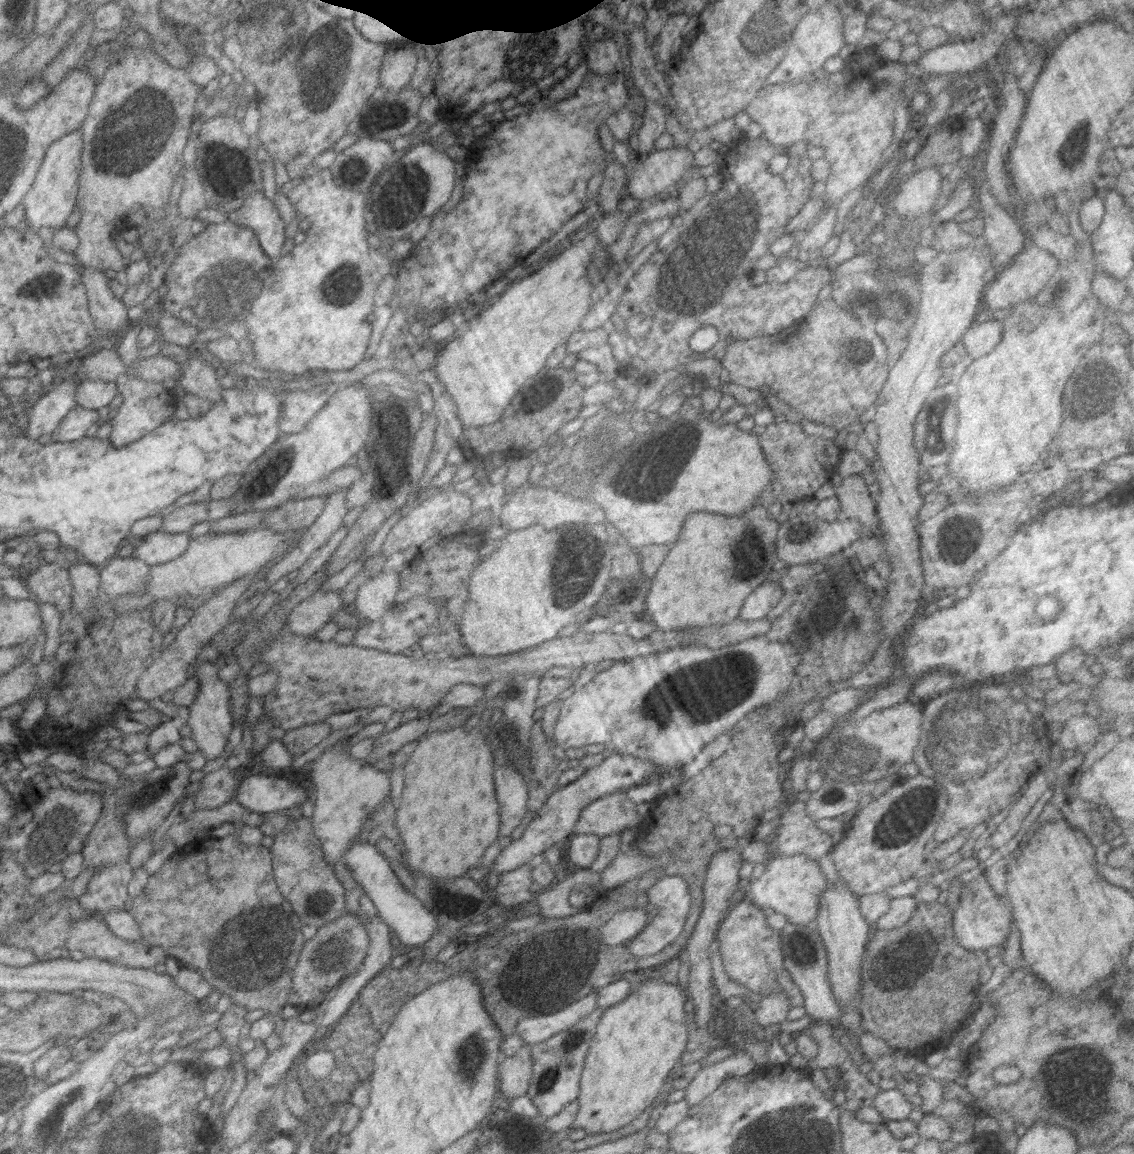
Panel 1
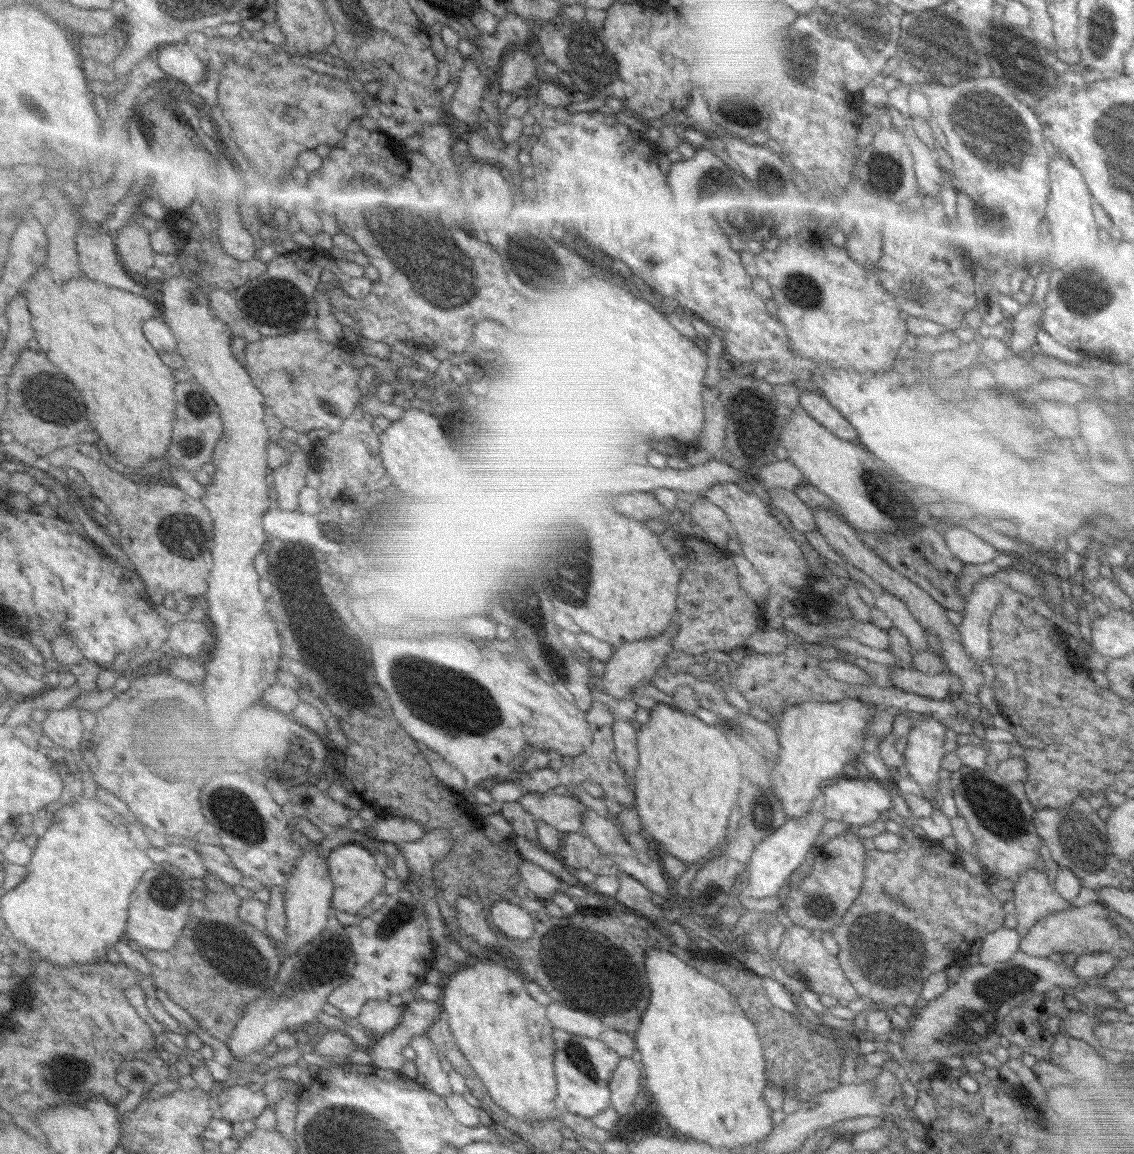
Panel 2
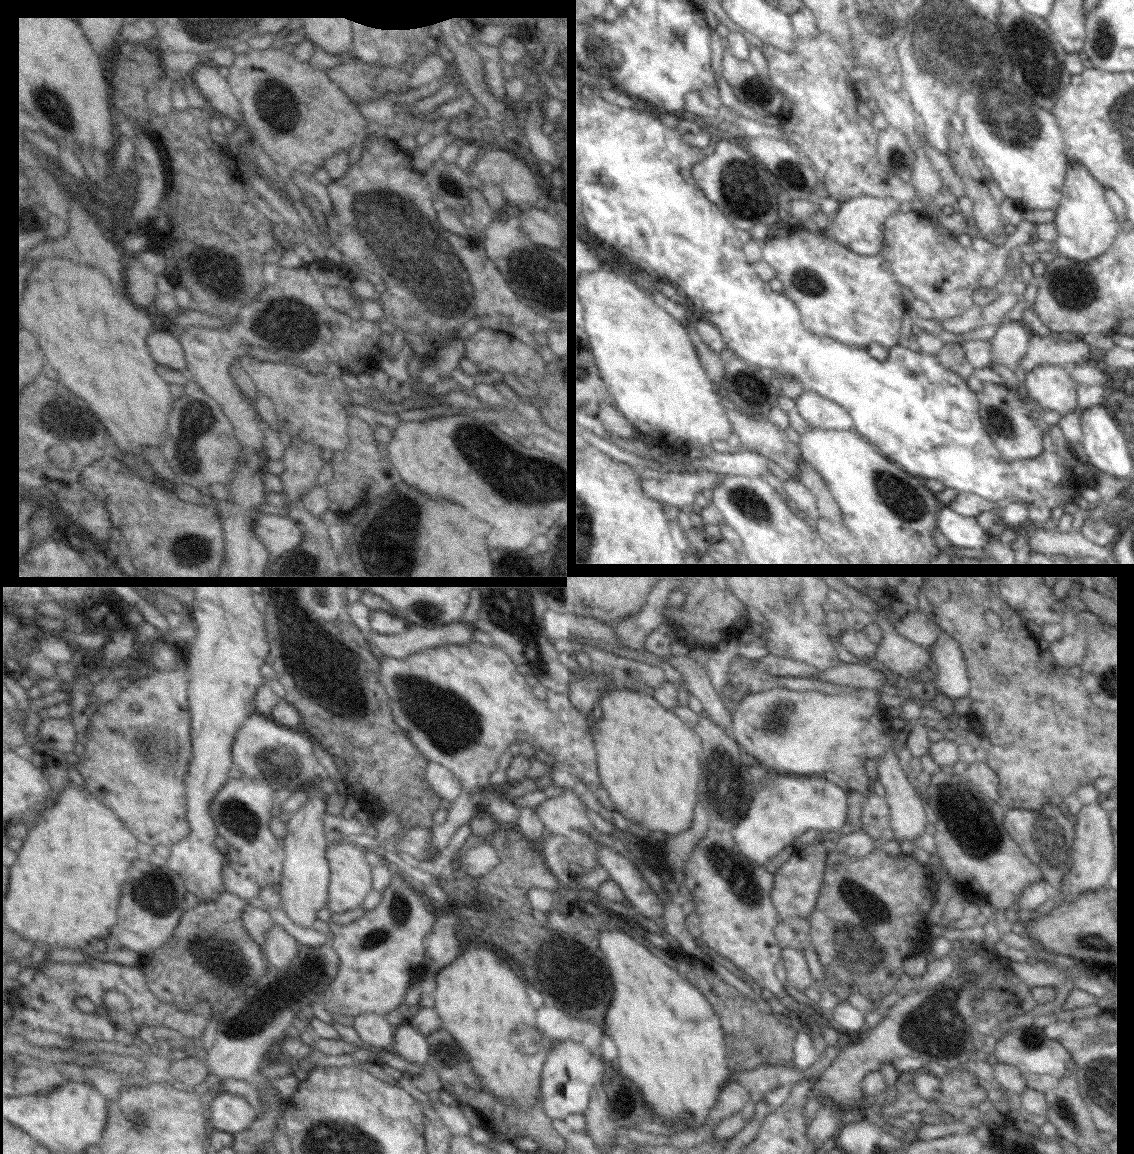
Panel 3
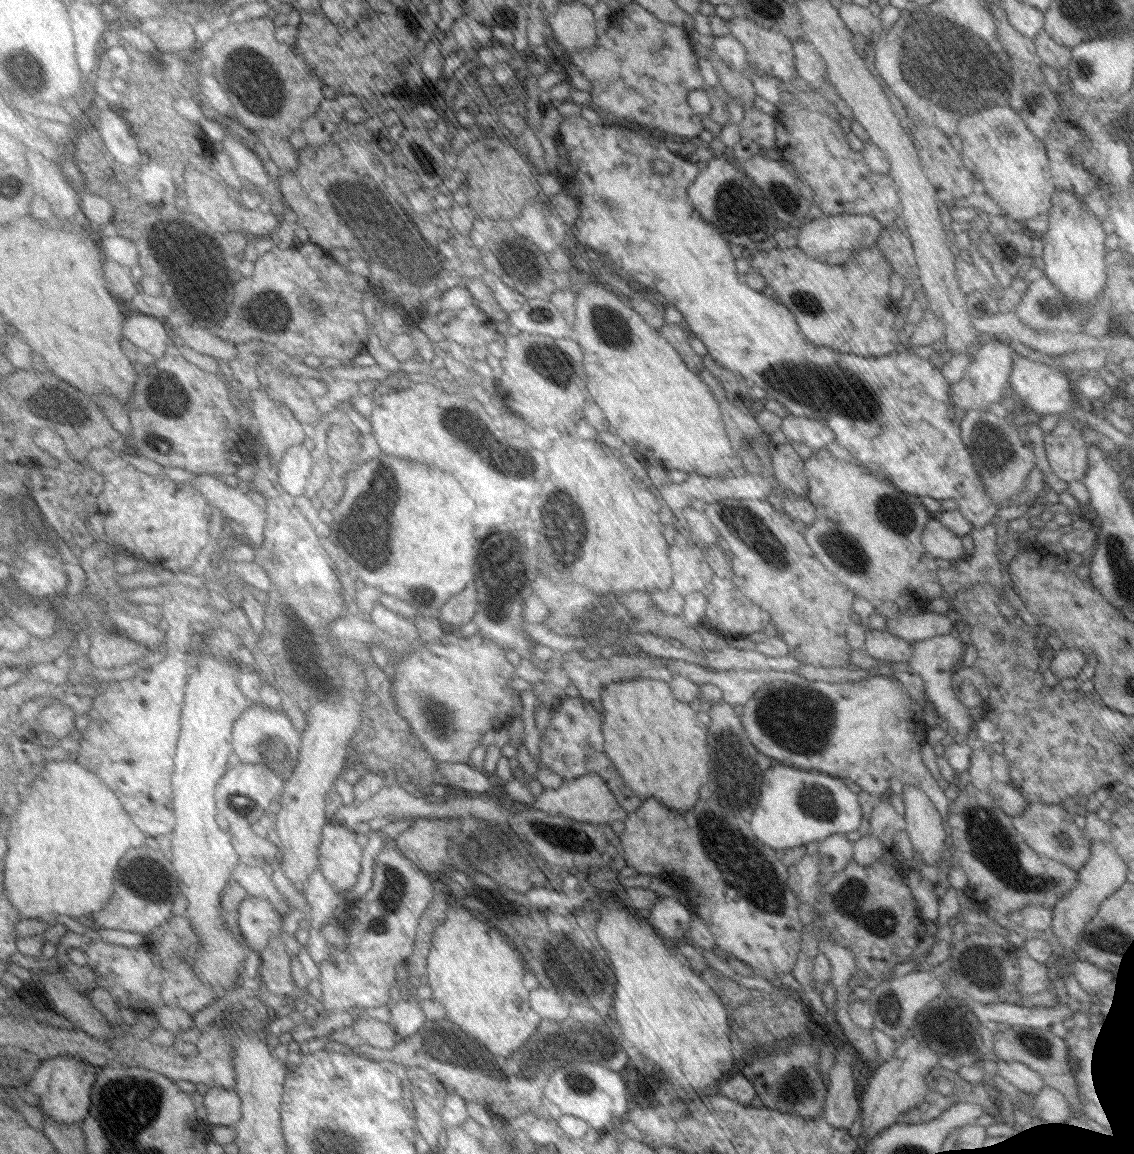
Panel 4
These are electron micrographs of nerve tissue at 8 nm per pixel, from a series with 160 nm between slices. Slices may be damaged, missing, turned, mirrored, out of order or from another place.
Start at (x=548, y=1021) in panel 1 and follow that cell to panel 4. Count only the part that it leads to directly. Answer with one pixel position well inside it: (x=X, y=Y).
(x=551, y=1007)

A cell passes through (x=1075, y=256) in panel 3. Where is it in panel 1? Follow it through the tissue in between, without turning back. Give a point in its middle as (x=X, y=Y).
(x=50, y=203)

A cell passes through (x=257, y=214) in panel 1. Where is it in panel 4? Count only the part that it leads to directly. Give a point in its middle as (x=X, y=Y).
(x=834, y=240)

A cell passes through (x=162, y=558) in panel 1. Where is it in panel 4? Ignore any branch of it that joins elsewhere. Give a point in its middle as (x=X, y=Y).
(x=936, y=540)

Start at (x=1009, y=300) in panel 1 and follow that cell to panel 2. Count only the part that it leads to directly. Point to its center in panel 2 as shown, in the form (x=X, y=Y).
(x=99, y=255)

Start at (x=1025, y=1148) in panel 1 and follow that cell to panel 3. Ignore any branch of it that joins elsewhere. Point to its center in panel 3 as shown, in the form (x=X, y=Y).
(x=73, y=1118)

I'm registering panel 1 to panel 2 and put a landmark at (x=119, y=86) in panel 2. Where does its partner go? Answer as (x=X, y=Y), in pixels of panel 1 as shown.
(x=1005, y=87)

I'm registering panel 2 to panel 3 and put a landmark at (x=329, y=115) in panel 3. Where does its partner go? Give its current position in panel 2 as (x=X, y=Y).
(x=302, y=97)

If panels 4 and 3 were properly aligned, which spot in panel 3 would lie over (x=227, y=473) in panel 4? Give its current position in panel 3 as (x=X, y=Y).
(x=245, y=490)

